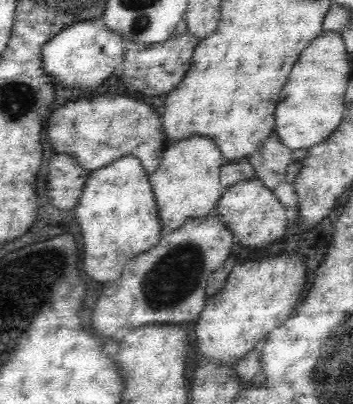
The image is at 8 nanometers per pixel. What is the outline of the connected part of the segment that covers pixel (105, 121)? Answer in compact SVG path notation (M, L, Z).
M103 88L95 95L64 102L48 119L48 143L55 154L66 153L82 169L93 172L109 163L133 155L145 173L152 174L160 165L166 147L161 115L156 106L134 99L124 93L107 92Z

